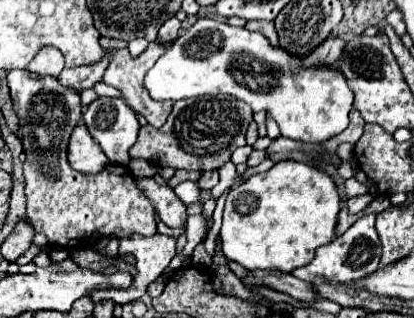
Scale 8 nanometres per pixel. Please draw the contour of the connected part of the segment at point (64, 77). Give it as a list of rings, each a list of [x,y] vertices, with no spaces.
[[[107,61],[83,65],[83,67],[73,67],[73,69],[63,69],[61,75],[57,77],[57,81],[61,85],[73,87],[73,89],[77,89],[77,93],[81,93],[85,89],[93,89],[93,85],[97,81],[101,81],[105,69],[107,69]]]

